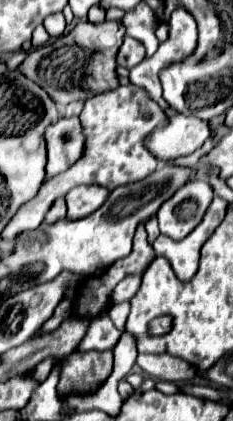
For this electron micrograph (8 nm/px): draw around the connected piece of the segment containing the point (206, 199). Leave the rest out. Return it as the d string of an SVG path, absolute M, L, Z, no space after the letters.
M193 180L179 188L157 212L161 234L183 240L203 220L213 200L213 188L207 180Z

